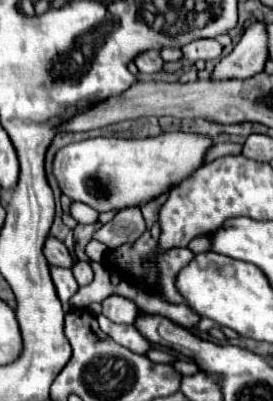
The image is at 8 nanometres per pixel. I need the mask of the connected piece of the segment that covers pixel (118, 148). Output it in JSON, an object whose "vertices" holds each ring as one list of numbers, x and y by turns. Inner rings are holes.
{"vertices":[[172,131,146,139,96,137,70,143,56,153,54,175,64,195,72,201,82,201,98,213,120,211,126,207,144,207,156,197,168,193,172,187,186,181,192,171,204,165,206,153,212,149,214,139,202,133],[90,181,100,181,90,193],[102,191,102,194,98,194]]}

